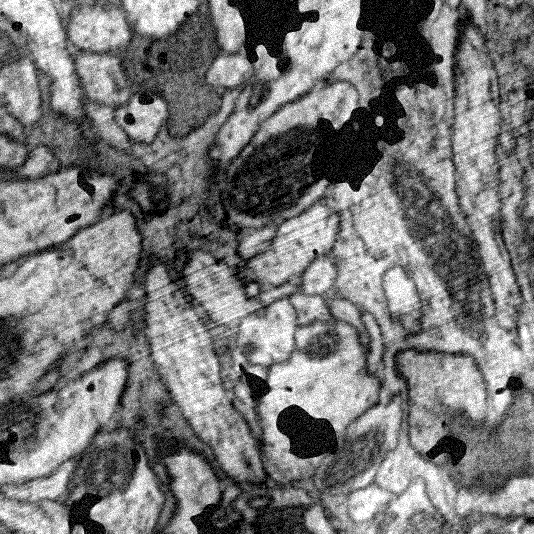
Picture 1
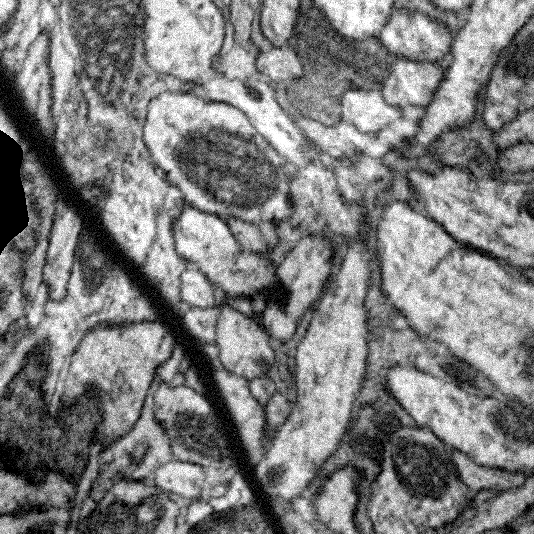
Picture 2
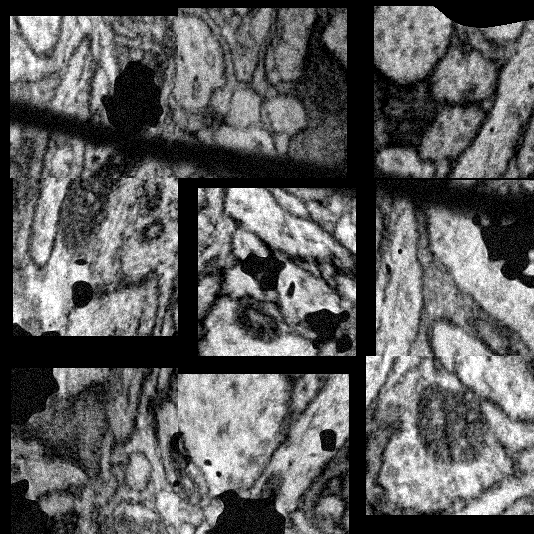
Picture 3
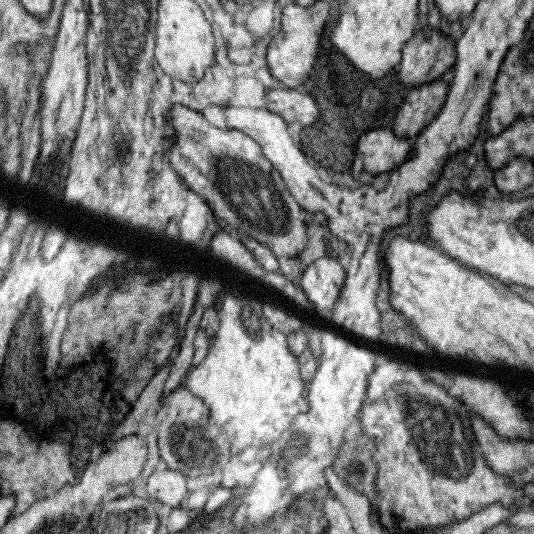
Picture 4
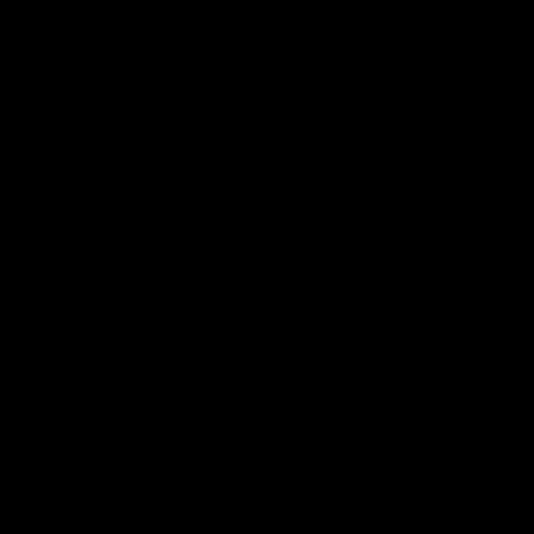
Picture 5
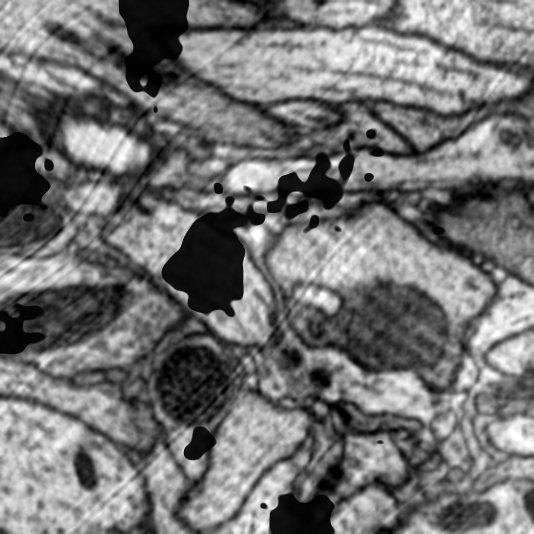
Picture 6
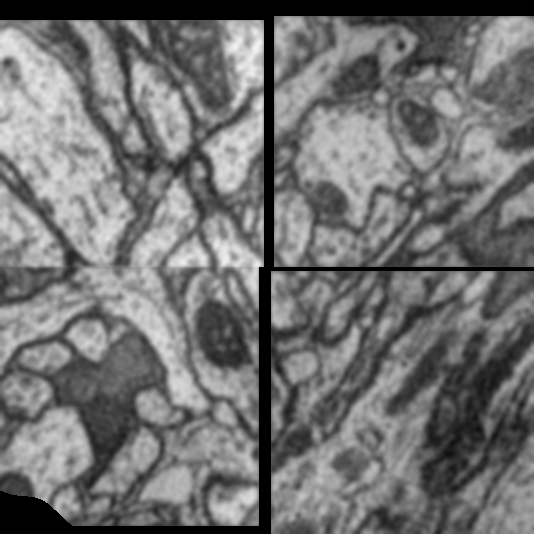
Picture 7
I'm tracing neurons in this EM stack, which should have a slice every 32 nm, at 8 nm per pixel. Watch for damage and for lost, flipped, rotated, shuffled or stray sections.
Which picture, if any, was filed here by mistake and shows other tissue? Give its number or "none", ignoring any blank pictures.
6

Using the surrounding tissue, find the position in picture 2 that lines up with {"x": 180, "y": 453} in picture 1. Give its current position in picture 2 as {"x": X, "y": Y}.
{"x": 353, "y": 463}

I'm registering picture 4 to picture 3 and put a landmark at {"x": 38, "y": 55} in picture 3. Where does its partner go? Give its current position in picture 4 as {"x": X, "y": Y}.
{"x": 33, "y": 9}

